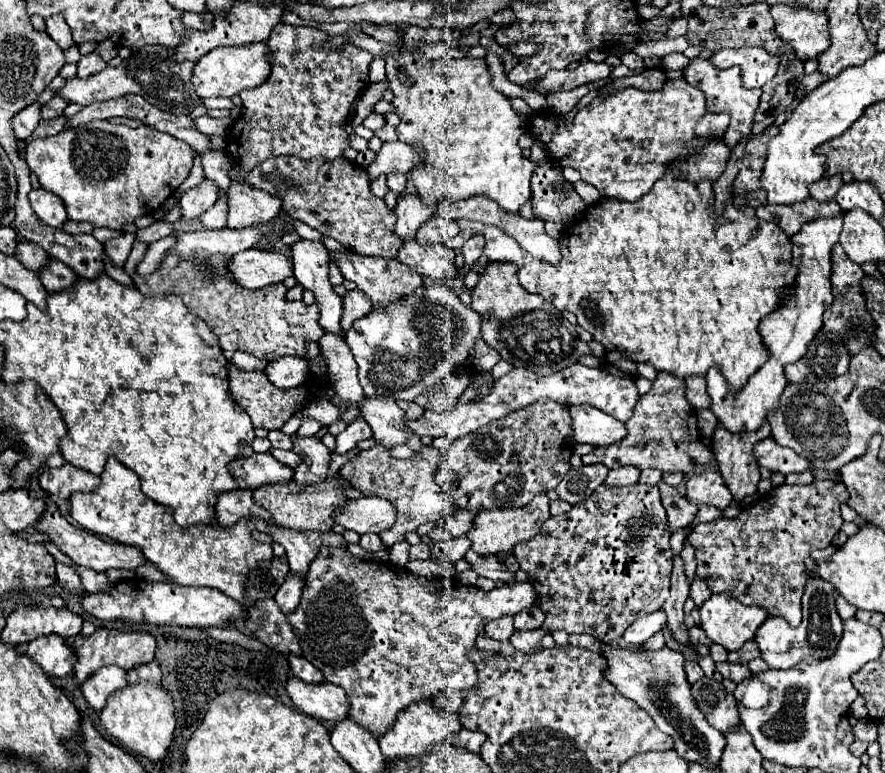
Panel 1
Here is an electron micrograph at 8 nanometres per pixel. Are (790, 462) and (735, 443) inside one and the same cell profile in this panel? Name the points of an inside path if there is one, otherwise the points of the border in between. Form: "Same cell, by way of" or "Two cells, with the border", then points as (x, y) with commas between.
Two cells, with the border (760, 467), (759, 463), (756, 461), (755, 455), (752, 455), (753, 448), (755, 447), (755, 444), (757, 442), (760, 442), (765, 438), (771, 437)

